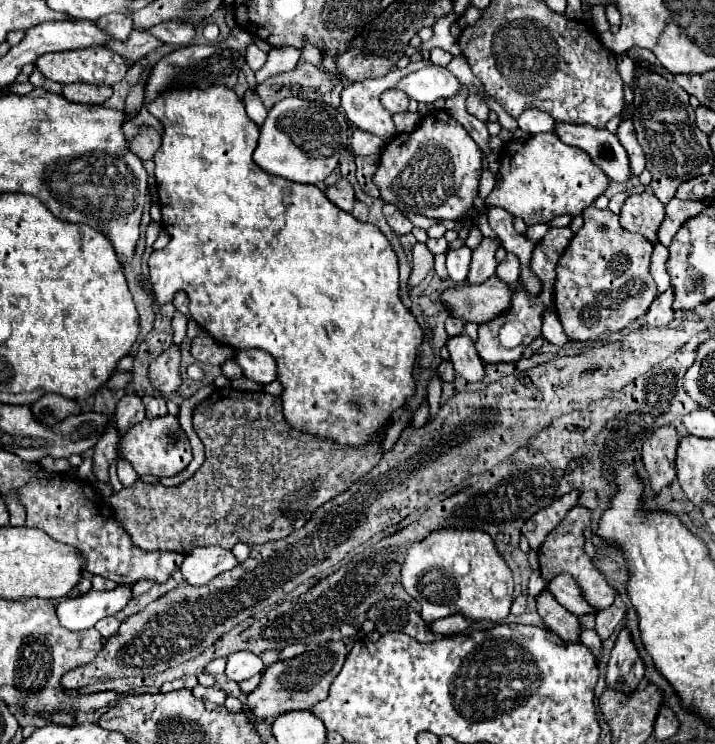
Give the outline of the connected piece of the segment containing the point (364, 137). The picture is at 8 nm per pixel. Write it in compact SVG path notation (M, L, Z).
M355 130L351 134L351 152L355 156L371 156L371 154L381 154L385 148L385 142L381 142L381 138L369 134L369 132L361 132Z

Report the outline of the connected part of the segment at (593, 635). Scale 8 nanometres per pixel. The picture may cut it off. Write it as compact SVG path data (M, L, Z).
M583 628L583 632L581 632L581 642L591 650L591 654L595 656L595 660L601 658L601 638L599 638L599 634L597 634L595 630L585 630L585 628Z

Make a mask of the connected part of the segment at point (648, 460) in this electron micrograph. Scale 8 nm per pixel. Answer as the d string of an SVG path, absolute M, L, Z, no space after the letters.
M663 426L643 442L641 460L649 474L649 486L653 494L659 494L665 486L669 486L677 478L675 468L677 446L679 440L673 426Z

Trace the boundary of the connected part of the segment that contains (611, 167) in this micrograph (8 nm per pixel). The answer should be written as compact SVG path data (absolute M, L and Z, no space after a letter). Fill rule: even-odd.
M557 122L557 136L567 144L585 150L609 180L625 184L633 178L627 152L609 130L599 130L589 124Z

